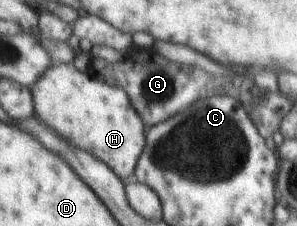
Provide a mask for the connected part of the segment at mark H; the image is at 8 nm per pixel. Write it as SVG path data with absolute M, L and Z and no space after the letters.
M55 63L30 86L34 94L34 118L68 138L80 150L94 154L127 182L136 172L142 150L146 150L146 122L122 87L96 78L90 71L79 72L73 63Z

